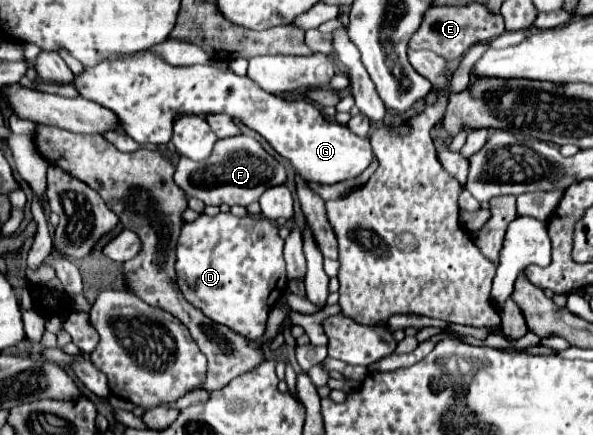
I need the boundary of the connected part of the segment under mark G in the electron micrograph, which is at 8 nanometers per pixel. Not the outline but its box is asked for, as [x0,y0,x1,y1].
[73,50,375,184]

